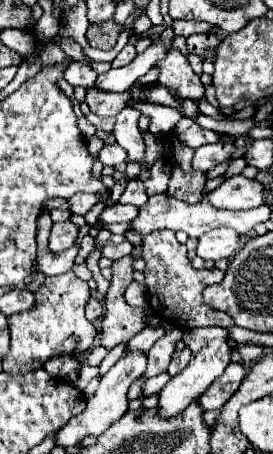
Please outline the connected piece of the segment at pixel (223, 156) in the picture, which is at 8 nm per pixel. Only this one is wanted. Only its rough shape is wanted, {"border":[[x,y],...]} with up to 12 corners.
{"border":[[234,143],[202,145],[194,151],[192,167],[210,171],[234,153]]}

